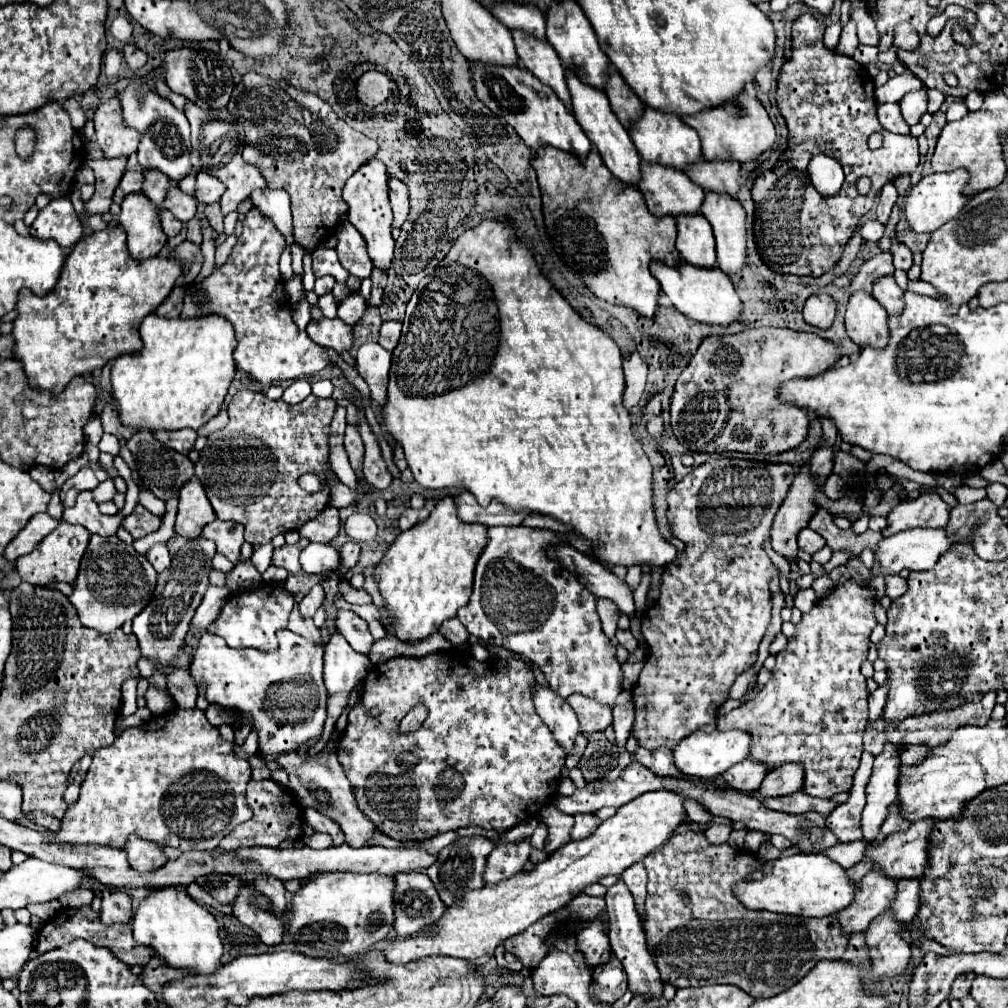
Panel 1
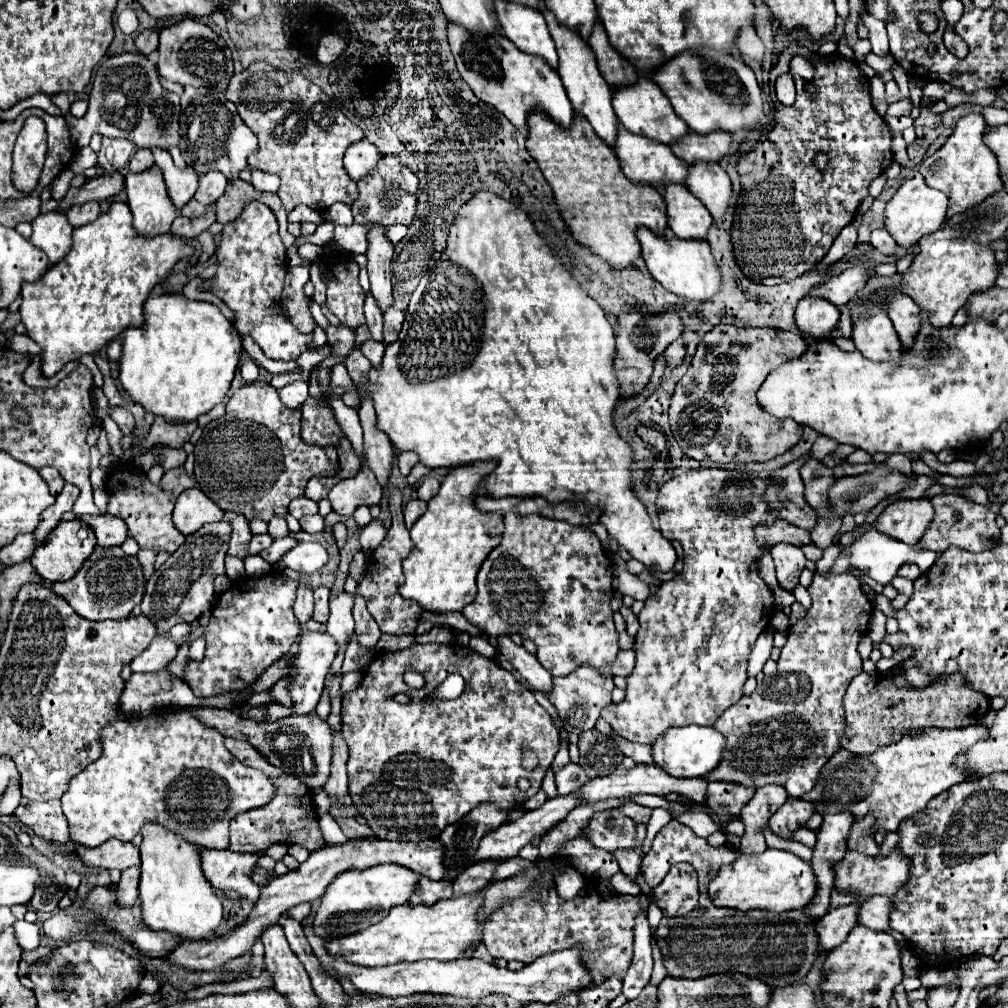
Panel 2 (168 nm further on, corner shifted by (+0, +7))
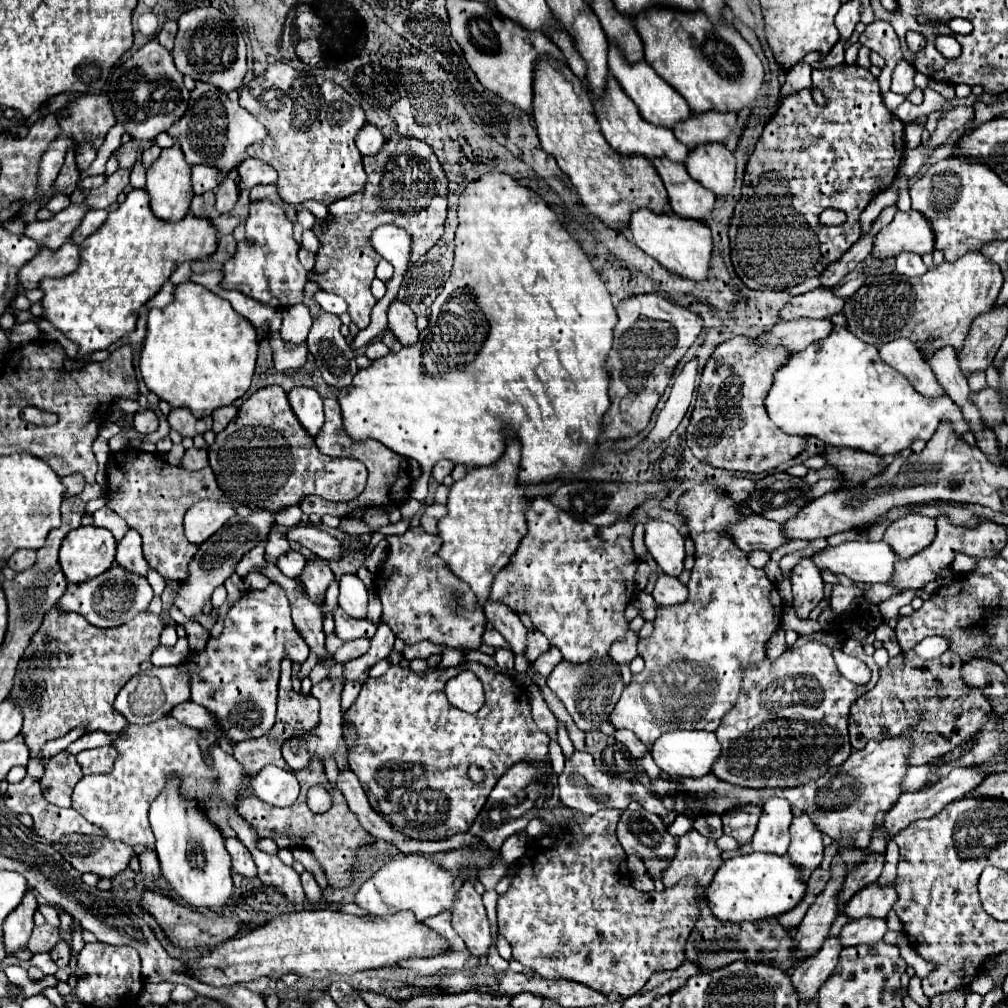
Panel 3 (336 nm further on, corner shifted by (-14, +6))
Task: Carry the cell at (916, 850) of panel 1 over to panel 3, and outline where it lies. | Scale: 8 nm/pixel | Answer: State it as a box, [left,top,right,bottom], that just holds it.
[844,883,896,919]

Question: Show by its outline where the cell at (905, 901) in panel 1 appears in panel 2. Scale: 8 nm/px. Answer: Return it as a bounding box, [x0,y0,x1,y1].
[858,896,894,930]

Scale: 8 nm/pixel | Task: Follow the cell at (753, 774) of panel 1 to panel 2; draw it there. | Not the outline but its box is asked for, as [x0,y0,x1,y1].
[706,782,756,822]

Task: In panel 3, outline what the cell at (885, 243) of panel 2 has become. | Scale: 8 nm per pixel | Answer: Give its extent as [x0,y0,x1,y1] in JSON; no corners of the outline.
[896,253,928,277]

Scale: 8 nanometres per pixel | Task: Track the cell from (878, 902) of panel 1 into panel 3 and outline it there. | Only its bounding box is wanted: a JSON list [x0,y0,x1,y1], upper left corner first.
[790,937,842,1003]

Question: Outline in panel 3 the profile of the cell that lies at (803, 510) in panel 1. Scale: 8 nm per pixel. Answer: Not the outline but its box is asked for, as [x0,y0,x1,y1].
[792,559,824,619]

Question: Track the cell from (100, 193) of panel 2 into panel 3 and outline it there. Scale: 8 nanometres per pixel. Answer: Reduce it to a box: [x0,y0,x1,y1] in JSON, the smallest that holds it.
[24,203,88,251]

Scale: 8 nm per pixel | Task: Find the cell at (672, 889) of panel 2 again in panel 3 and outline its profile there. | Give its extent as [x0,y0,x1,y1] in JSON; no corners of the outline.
[498,805,700,1001]

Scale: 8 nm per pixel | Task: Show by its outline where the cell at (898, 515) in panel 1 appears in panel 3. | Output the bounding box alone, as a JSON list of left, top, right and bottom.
[884,513,936,559]

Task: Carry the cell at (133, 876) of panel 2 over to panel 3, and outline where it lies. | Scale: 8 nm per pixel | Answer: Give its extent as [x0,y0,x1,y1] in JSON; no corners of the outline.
[140,849,160,877]

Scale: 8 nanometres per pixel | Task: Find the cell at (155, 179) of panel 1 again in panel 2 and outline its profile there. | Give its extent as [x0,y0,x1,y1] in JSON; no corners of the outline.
[130,148,154,172]

